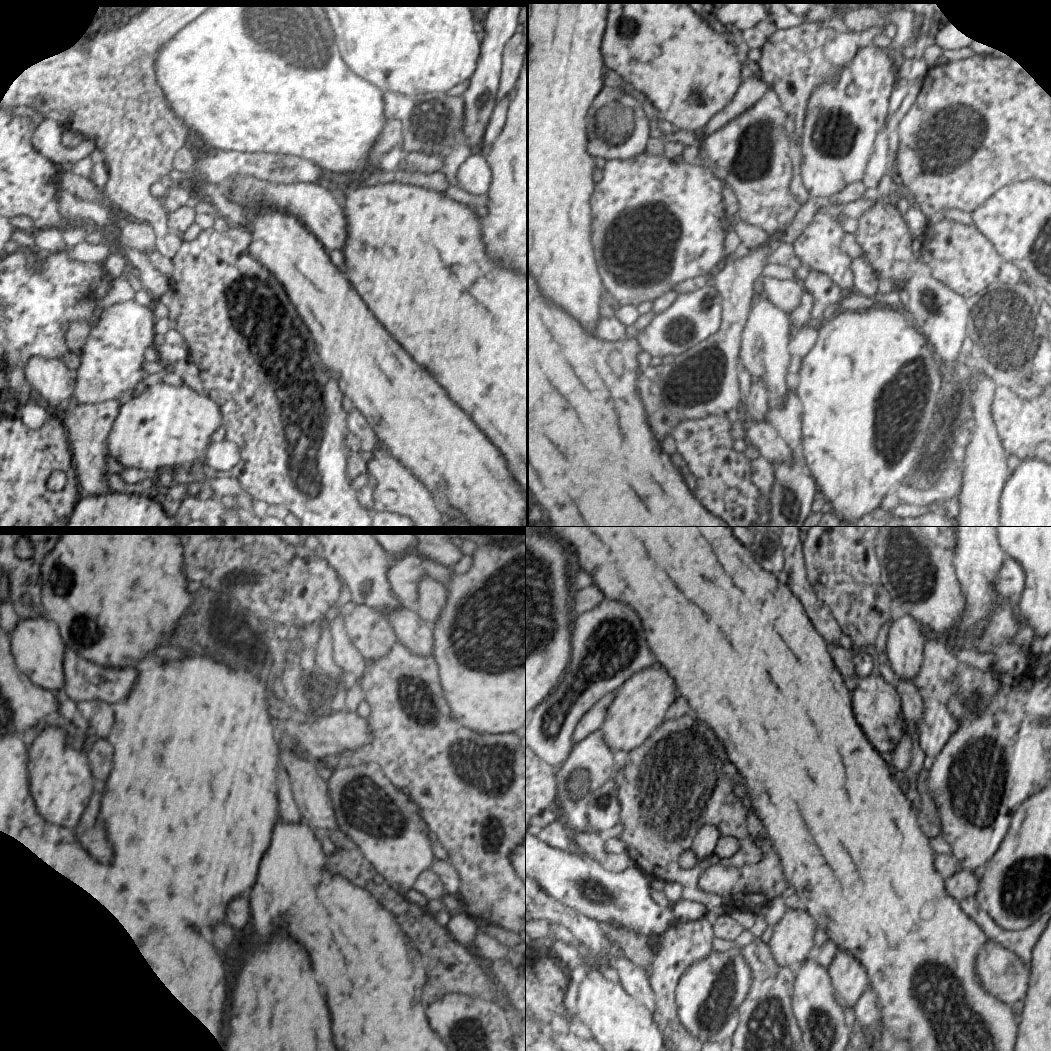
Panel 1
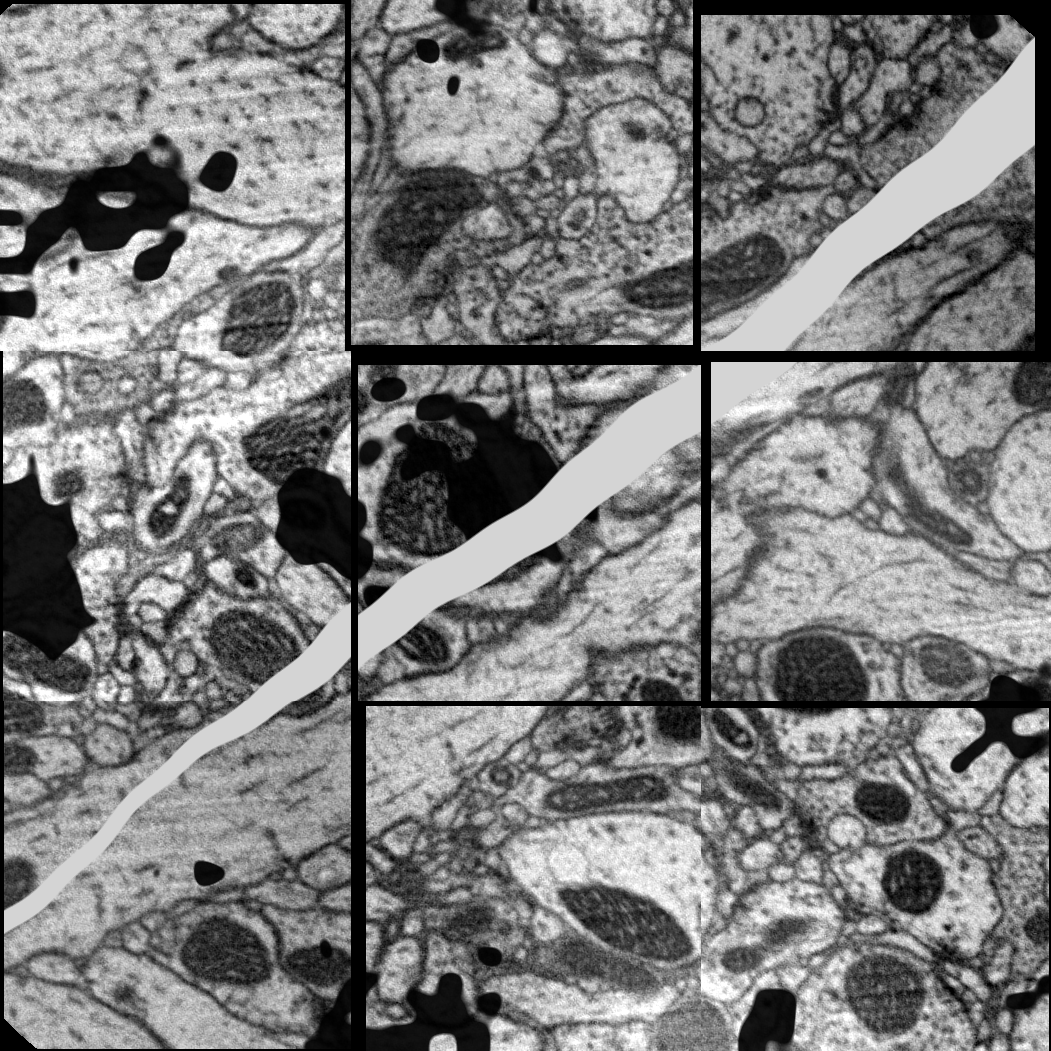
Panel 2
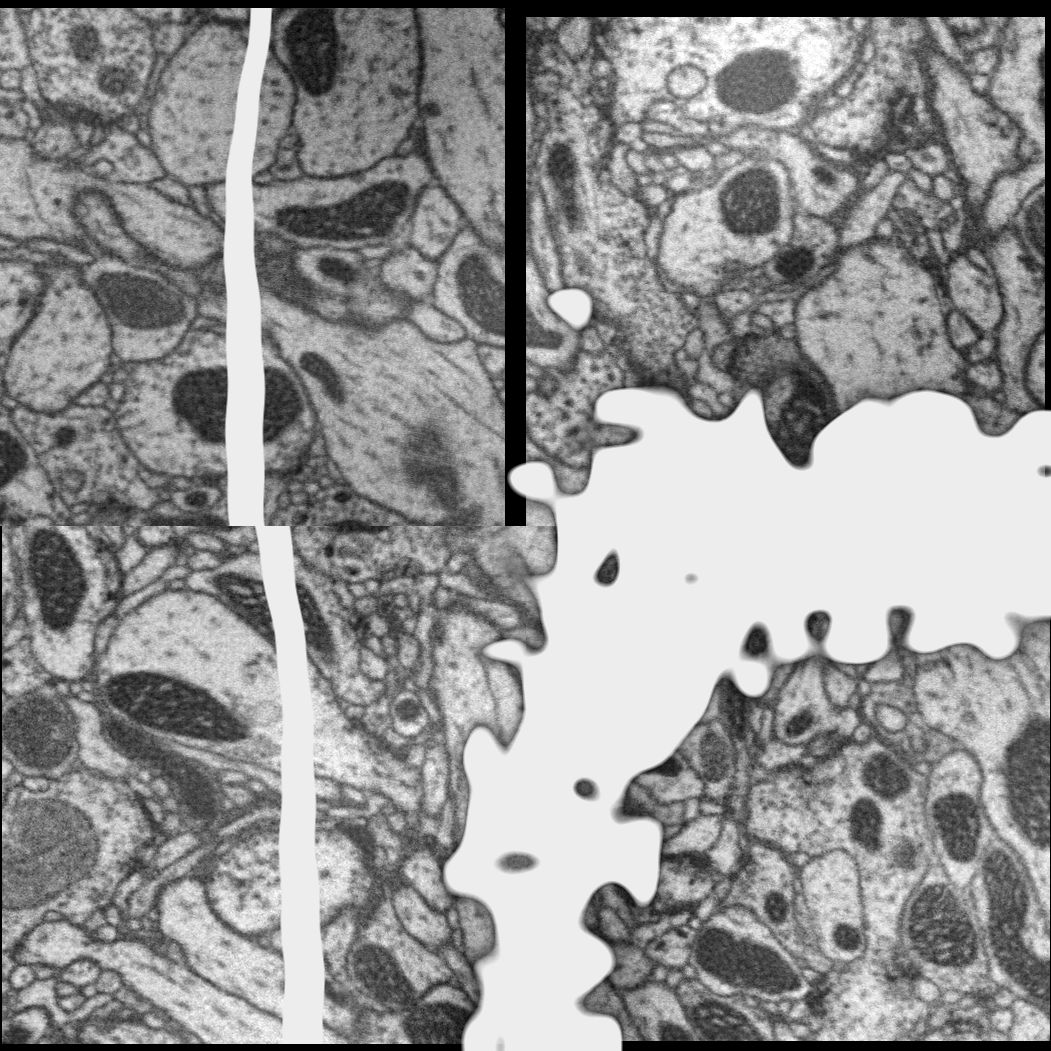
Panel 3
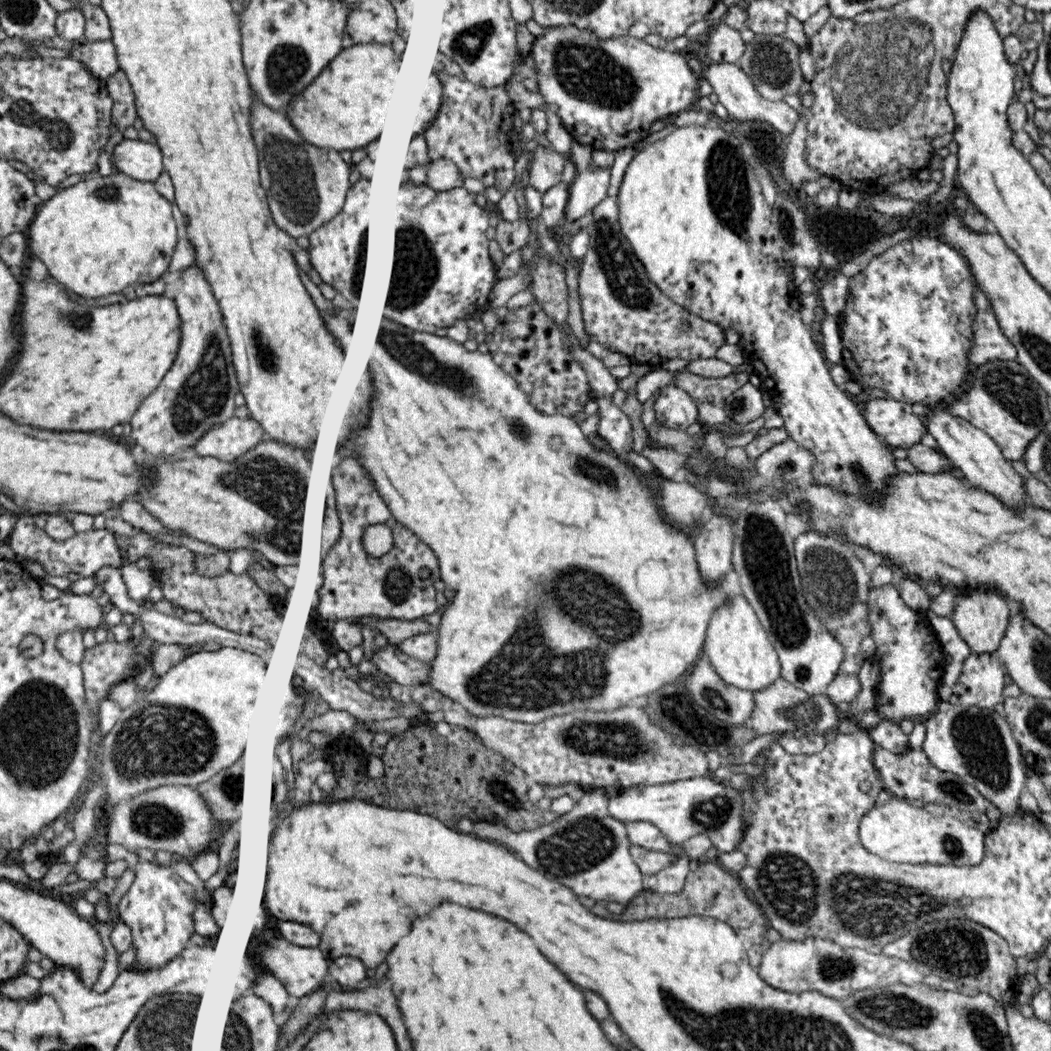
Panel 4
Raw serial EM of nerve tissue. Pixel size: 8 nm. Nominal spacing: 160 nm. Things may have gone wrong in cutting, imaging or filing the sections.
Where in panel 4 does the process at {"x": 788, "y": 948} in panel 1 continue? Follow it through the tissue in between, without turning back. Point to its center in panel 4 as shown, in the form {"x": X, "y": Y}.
{"x": 981, "y": 617}

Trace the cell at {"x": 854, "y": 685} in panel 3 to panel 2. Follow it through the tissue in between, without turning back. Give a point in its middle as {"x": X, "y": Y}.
{"x": 274, "y": 435}

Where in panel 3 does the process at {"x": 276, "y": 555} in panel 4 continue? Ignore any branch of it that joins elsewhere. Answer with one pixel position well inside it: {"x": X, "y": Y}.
{"x": 489, "y": 293}

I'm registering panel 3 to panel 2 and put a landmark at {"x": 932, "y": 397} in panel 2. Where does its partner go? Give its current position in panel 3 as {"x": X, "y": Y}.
{"x": 371, "y": 143}

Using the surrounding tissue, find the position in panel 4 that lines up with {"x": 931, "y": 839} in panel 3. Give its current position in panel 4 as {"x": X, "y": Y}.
{"x": 862, "y": 932}

